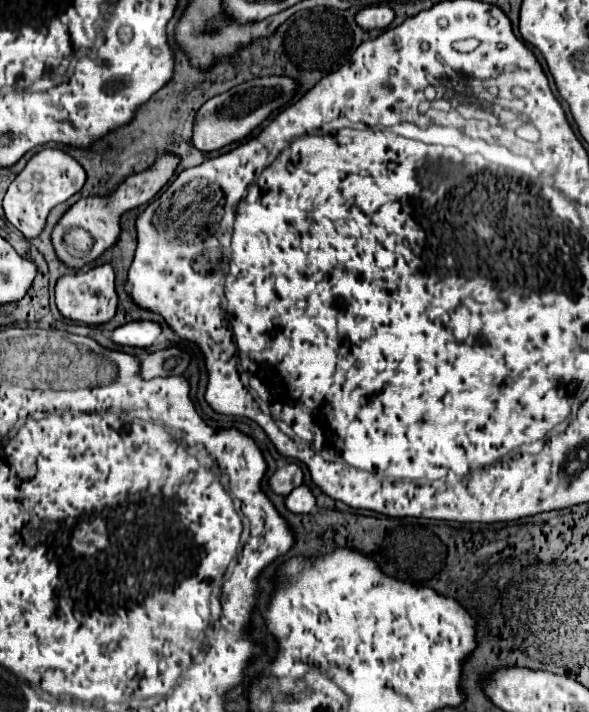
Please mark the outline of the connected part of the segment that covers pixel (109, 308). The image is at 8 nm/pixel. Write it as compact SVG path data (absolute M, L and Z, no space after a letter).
M108 264L100 268L92 268L86 274L64 276L56 282L56 306L60 314L68 320L82 322L86 326L106 324L116 314L116 302L118 302L118 296L114 292L114 270Z

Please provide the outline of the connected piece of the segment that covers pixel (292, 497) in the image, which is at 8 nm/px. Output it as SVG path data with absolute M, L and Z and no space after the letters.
M300 486L300 488L294 488L288 496L286 496L286 508L294 514L308 514L314 506L316 506L316 500L310 492L308 486Z

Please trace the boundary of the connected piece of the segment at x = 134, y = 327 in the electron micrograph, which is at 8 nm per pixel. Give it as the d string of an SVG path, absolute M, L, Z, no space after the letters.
M128 322L112 332L112 342L118 346L148 348L160 336L160 326L154 322Z

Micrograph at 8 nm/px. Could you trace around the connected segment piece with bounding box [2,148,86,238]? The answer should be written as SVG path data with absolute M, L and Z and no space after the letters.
M44 148L28 160L26 168L10 184L2 200L6 220L16 230L20 230L26 238L34 238L44 228L44 224L40 224L40 216L44 216L46 220L48 212L56 204L66 202L72 194L76 194L84 186L84 182L86 182L86 172L72 156L68 156L66 152L58 148Z

